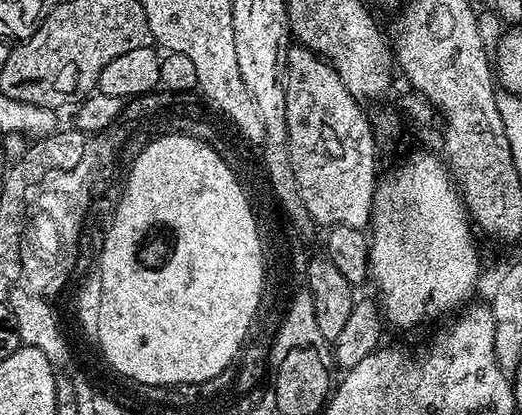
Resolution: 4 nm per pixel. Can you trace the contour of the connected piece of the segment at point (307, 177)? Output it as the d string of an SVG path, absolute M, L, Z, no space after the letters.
M296 44L289 49L286 67L286 124L288 125L288 158L292 161L300 195L313 223L328 222L329 227L369 225L372 217L372 197L376 191L376 149L371 121L364 119L365 107L344 87L338 72L320 55Z

